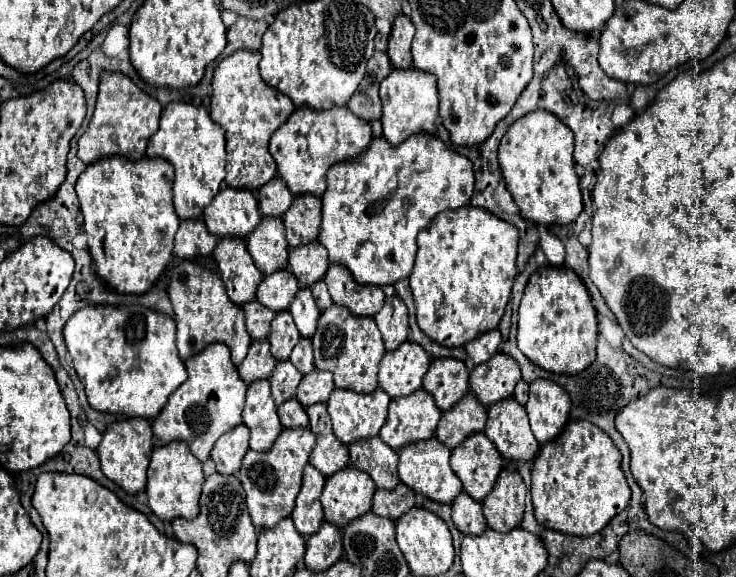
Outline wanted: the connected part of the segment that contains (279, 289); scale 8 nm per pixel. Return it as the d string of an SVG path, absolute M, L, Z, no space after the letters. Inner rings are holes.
M289 270L265 276L257 290L257 300L273 312L283 312L289 308L291 300L299 292L299 282Z

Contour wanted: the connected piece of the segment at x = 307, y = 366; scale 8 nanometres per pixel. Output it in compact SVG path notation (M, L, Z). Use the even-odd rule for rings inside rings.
M301 338L299 344L293 348L291 352L291 364L301 372L301 374L309 374L315 364L313 364L313 348L311 348L311 340Z

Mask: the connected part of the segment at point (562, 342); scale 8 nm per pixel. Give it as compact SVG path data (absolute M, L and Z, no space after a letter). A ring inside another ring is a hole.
M545 266L529 278L519 306L517 344L533 364L547 372L575 376L595 360L597 334L599 328L591 296L571 268Z

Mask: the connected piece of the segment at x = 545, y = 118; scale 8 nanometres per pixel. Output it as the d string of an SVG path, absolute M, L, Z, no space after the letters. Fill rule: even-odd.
M535 110L509 126L509 132L503 136L499 144L499 168L501 168L507 190L511 192L513 200L521 208L523 218L543 226L551 226L551 224L565 226L565 224L571 224L581 214L583 200L579 190L579 176L575 172L573 148L575 148L573 132L551 112Z

